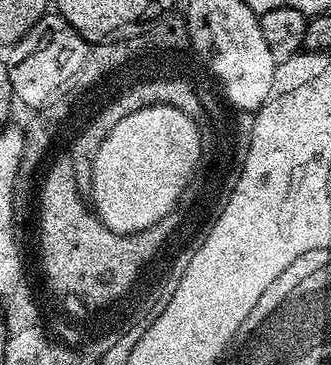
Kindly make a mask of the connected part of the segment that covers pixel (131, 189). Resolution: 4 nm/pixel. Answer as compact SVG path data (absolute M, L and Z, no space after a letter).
M173 103L148 105L146 108L138 109L134 113L128 113L124 118L117 122L116 126L106 133L102 145L96 150L94 158L94 186L95 204L100 220L104 221L113 232L143 232L144 229L159 222L166 212L166 208L172 207L175 202L174 196L179 196L178 191L182 190L184 177L193 178L193 172L197 169L197 164L201 162L201 134L199 126L192 118L188 118L184 112L177 112Z

